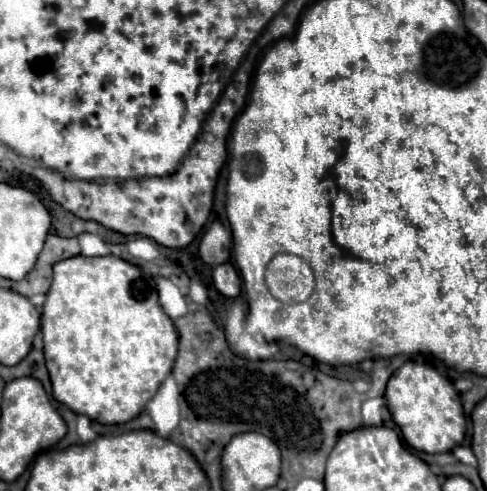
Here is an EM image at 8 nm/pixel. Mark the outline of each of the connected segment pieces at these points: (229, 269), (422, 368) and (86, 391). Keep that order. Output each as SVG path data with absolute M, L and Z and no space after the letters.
M231 262L219 264L213 270L213 284L227 298L235 298L241 294L241 278L239 278L239 272L235 270L235 266Z
M405 362L387 382L385 400L395 424L401 428L405 442L427 454L449 452L465 438L465 412L453 384L441 376L433 366Z
M73 256L57 262L43 306L41 332L53 398L101 424L123 424L135 418L167 378L177 356L177 330L159 304L155 278L117 256Z

